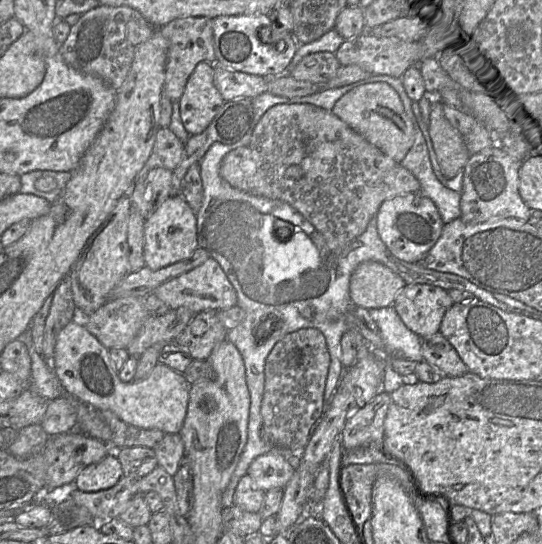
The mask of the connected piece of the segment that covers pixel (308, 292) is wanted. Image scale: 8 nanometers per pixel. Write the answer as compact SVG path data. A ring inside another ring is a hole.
M265 92L253 100L254 119L250 130L236 143L214 143L199 161L203 185L203 200L197 214L198 247L206 250L223 269L237 293L237 306L245 312L243 321L228 331L226 339L236 346L245 366L246 384L250 394L247 442L222 494L223 508L233 504L234 492L239 480L247 474L251 462L270 450L270 444L263 438L261 404L265 385L265 362L275 346L287 334L304 328L316 328L325 337L330 354L330 366L324 392L324 411L331 403L340 380L345 372L341 361L341 338L347 330L348 313L353 303L350 297L350 277L363 262L375 261L390 268L406 284L428 284L446 291L458 289L473 294L478 300L503 311L523 313L511 309L498 301L495 296L476 286L469 280L451 273L443 273L424 268L418 262L409 263L396 258L380 239L376 227L376 216L366 230L350 242L339 253L333 253L323 235L288 203L255 196L248 191L232 187L220 175L223 158L230 151L248 146L255 126L262 115L277 104L290 103L290 99ZM302 307L314 309L311 319L300 315ZM272 315L281 320L281 328L275 329L262 342L256 337L257 328Z

